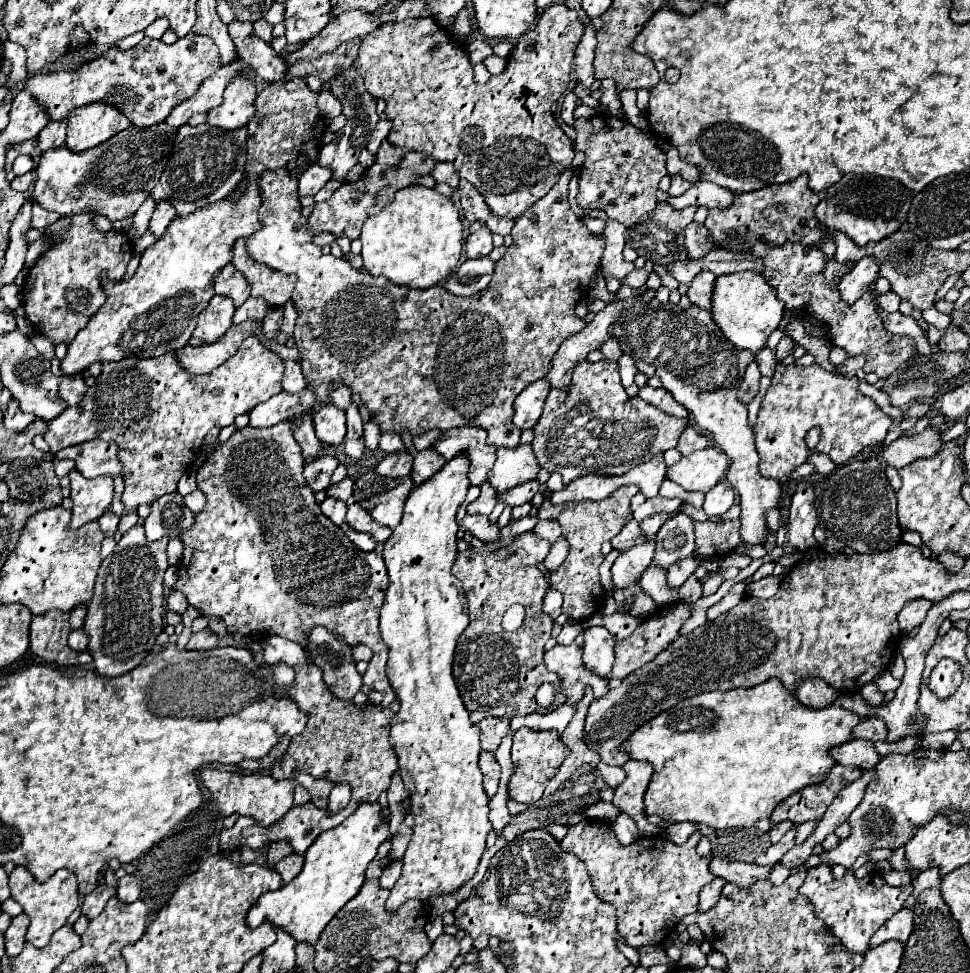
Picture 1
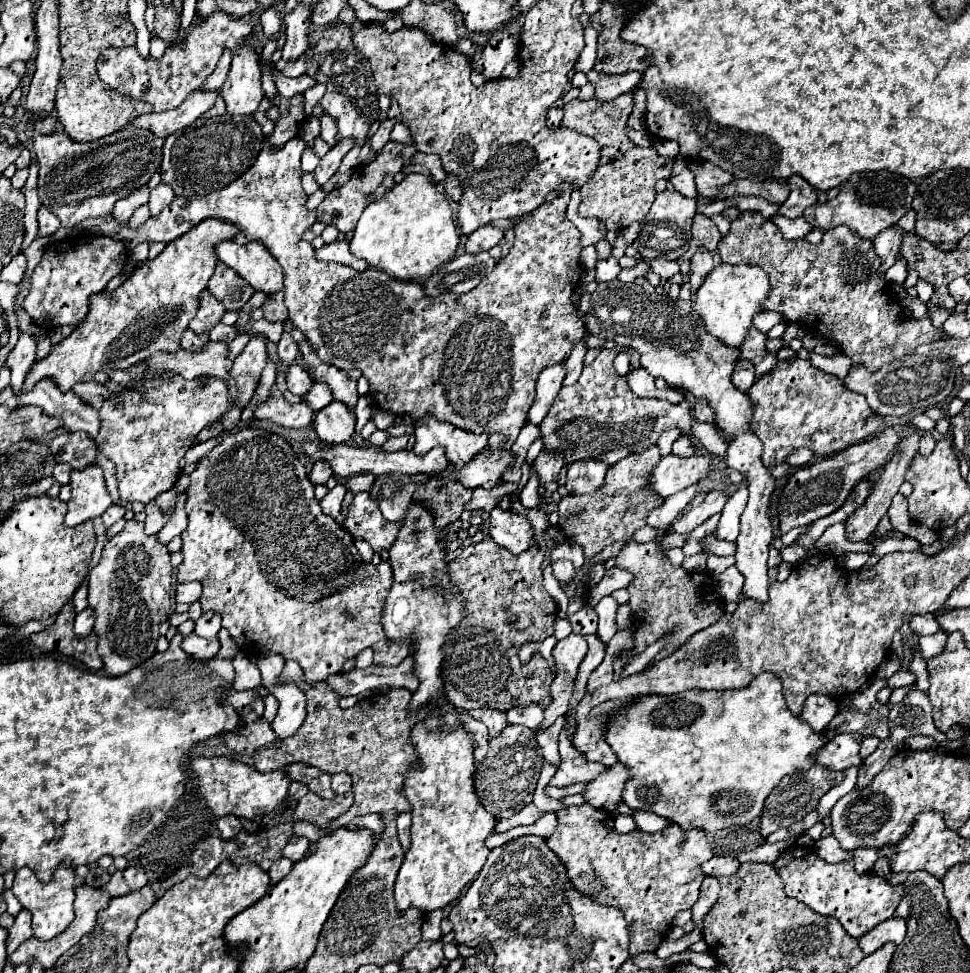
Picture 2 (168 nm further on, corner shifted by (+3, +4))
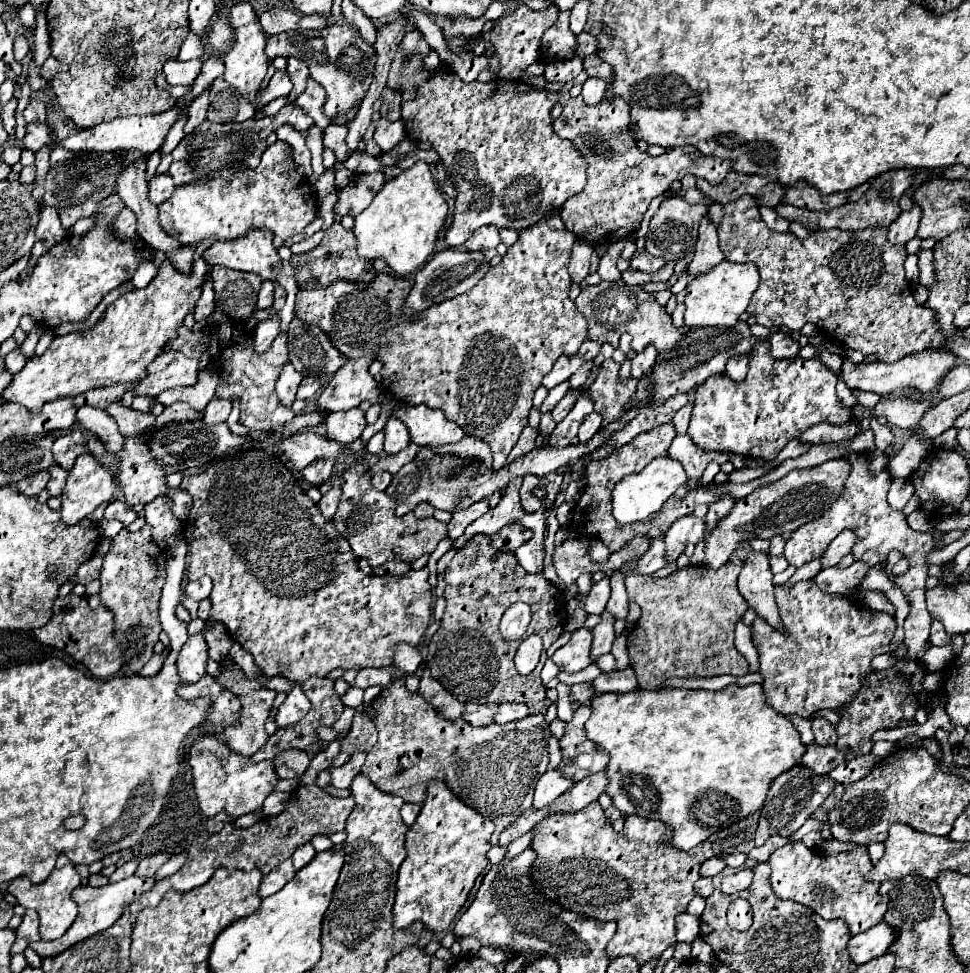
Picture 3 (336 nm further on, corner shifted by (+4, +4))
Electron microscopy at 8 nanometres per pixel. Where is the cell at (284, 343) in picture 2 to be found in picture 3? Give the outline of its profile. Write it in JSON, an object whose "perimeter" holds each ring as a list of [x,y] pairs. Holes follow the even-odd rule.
{"perimeter":[[[285,362],[277,380],[277,396],[285,406],[291,406],[291,402],[295,400],[295,392],[301,380],[303,380],[303,374],[297,372],[291,362]]]}

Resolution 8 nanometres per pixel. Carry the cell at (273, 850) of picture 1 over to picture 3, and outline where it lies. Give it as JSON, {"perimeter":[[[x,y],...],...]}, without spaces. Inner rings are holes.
{"perimeter":[[[311,844],[299,846],[299,848],[293,852],[293,856],[291,856],[291,860],[293,860],[293,864],[295,864],[295,870],[301,870],[301,868],[307,864],[307,860],[311,860],[313,856],[315,856],[315,850],[313,850]]]}

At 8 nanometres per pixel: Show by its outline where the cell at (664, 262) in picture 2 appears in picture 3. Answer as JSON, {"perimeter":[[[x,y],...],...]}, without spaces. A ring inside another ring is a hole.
{"perimeter":[[[643,252],[643,254],[639,254],[637,258],[631,260],[631,268],[633,270],[641,270],[641,272],[647,272],[647,274],[655,274],[663,266],[665,266],[665,260],[657,258],[657,256],[651,256],[649,252]]]}

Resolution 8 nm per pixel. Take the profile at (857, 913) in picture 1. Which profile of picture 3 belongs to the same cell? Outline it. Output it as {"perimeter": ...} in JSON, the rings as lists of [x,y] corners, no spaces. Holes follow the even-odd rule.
{"perimeter":[[[799,840],[777,848],[769,856],[769,866],[771,866],[771,886],[777,898],[809,906],[825,920],[841,918],[847,922],[849,932],[853,936],[883,922],[889,898],[879,894],[877,882],[869,882],[865,878],[873,870],[867,848],[857,846],[853,852],[825,856],[819,854],[817,850],[807,848]]]}

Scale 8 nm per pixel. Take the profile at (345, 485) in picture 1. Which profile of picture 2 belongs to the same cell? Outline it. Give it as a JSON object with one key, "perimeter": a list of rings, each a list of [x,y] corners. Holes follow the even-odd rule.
{"perimeter":[[[358,474],[358,476],[352,476],[346,480],[346,488],[356,494],[362,490],[370,490],[374,486],[374,480],[376,480],[374,474]]]}

